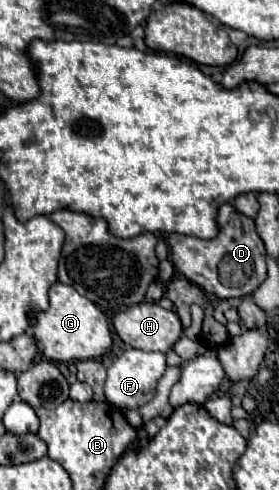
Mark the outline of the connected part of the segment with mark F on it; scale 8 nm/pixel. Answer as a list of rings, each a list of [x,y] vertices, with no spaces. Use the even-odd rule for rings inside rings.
[[[125,349],[107,369],[105,397],[109,403],[123,409],[137,409],[149,403],[155,395],[155,387],[167,369],[167,353],[147,353],[141,349]]]

